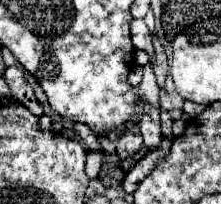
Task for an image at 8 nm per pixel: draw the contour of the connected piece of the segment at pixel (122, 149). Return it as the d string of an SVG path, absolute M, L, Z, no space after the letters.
M131 126L123 132L123 136L117 140L117 154L119 158L129 158L133 156L139 148L143 146L143 138L139 134L137 126Z

